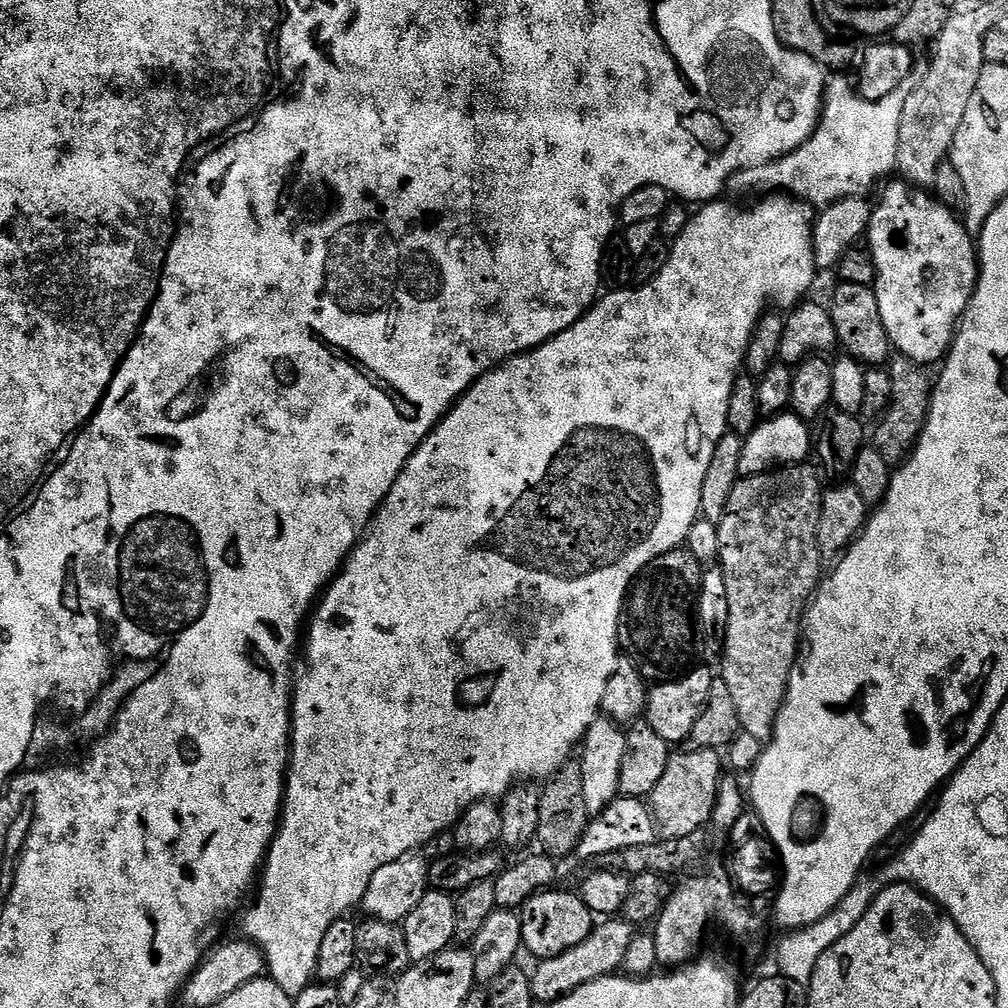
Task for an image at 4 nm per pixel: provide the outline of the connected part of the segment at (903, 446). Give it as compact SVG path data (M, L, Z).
M899 354L893 355L887 365L890 374L892 397L888 400L888 409L882 413L876 428L874 446L889 466L899 466L909 459L916 440L922 434L924 424L928 421L928 408L932 404L933 381L928 381L925 365L914 362Z

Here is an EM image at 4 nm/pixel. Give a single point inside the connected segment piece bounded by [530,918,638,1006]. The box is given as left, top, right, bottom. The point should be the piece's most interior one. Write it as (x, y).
(603, 954)

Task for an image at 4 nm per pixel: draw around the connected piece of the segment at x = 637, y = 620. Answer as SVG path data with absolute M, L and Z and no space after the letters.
M687 546L675 548L644 567L643 572L628 589L628 599L620 614L620 638L618 648L627 659L636 665L645 681L653 685L664 684L667 680L678 680L697 667L702 656L702 636L698 631L697 612L702 564Z

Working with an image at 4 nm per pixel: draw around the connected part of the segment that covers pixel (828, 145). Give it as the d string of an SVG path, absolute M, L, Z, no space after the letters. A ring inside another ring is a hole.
M836 74L833 80L831 77L827 81L820 125L813 130L811 138L798 146L798 150L774 162L737 172L730 181L730 188L736 192L759 194L772 194L779 190L803 200L805 204L811 204L813 209L823 210L839 200L867 197L867 192L876 183L879 185L893 175L901 93L886 94L886 98L881 100L864 100L860 97L857 85L840 75L844 74Z

